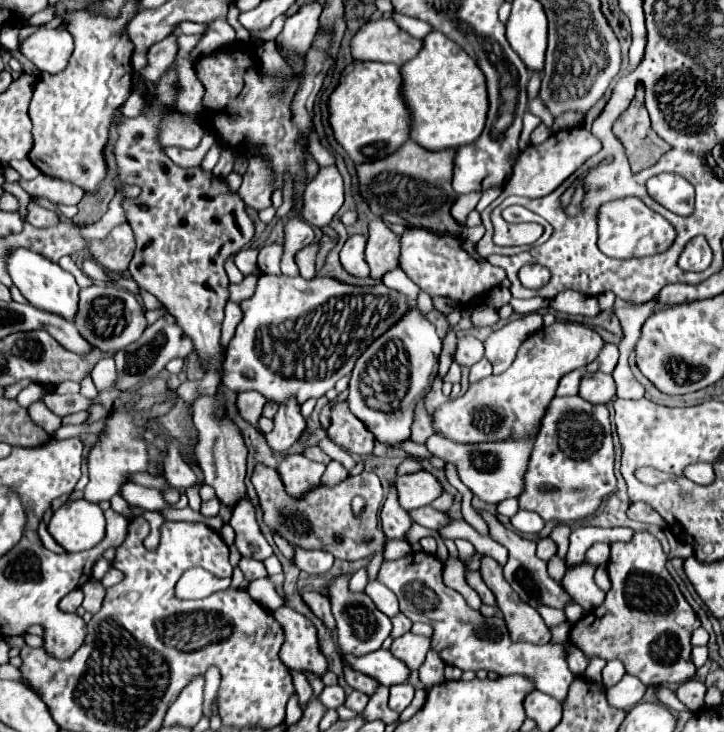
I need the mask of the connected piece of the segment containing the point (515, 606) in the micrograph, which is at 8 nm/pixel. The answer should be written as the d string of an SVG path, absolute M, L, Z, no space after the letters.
M481 556L481 576L497 598L497 606L503 612L513 642L547 644L551 640L543 618L509 586L509 582L503 578L503 566L499 562L489 556Z

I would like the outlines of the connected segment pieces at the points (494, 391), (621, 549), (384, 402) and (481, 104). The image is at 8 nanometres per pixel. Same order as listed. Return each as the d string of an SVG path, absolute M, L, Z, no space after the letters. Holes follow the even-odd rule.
M555 322L549 328L541 328L529 336L519 352L515 362L501 376L489 376L477 384L471 384L469 390L433 412L435 432L453 442L493 442L503 440L509 434L523 438L537 432L541 418L549 402L555 396L561 376L571 370L585 368L597 358L605 340L589 326L577 322Z
M637 532L637 534L633 536L633 540L629 540L629 542L617 542L617 544L611 544L611 558L609 558L609 566L607 566L609 580L611 580L611 590L607 592L605 602L603 602L599 608L595 608L595 610L593 610L593 612L589 612L587 616L583 616L577 624L573 624L573 628L571 628L571 636L569 636L569 640L571 640L571 642L579 648L579 650L583 650L587 658L591 658L591 656L601 656L603 660L615 660L615 658L617 658L617 660L621 660L621 662L623 662L623 666L625 666L625 670L627 670L629 674L637 676L637 678L639 678L645 686L681 684L681 682L691 680L691 678L695 676L695 664L691 662L691 634L693 634L693 630L695 630L695 628L699 628L699 626L701 626L701 622L699 622L699 618L697 618L695 610L693 610L693 608L689 606L689 602L685 600L685 596L681 594L681 590L679 590L677 582L673 580L673 576L667 572L667 568L665 568L667 560L669 560L669 556L663 552L661 542L659 542L653 534L649 534L649 532Z
M395 268L391 272L387 272L381 282L393 290L403 292L409 298L409 306L411 310L393 326L389 328L389 332L385 332L383 336L379 336L357 360L353 372L351 372L351 380L349 380L349 396L347 396L347 404L349 410L375 434L375 438L383 444L399 444L403 440L409 438L411 434L411 424L413 424L413 412L419 400L425 398L427 388L431 386L431 380L435 376L437 364L439 364L439 354L441 354L441 338L435 332L435 326L431 322L427 322L419 308L417 308L417 294L419 294L419 286L407 278L407 274L401 268ZM367 370L381 370L377 372L377 376L381 380L373 380L383 384L375 396L379 396L377 406L369 406L367 398L363 396L361 390L361 382L363 380L363 372Z
M431 32L421 52L403 68L403 94L413 114L411 136L427 150L471 144L481 136L489 110L485 76L477 62L443 32Z

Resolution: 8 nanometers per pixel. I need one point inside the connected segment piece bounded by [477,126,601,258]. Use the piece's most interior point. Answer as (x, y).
(539, 170)

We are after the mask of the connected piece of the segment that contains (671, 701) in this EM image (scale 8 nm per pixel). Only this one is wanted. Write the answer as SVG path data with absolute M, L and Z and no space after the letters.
M661 686L661 688L657 690L657 698L659 698L661 704L669 706L671 710L687 710L687 706L685 706L681 700L677 700L677 696L675 696L669 688L665 688L665 686Z

